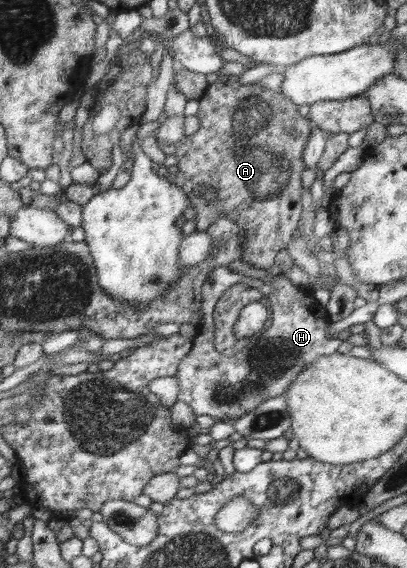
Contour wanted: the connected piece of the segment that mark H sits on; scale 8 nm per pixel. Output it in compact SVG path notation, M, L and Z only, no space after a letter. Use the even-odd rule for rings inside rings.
M228 266L213 269L213 282L209 284L209 290L205 290L205 306L201 305L201 310L201 325L197 325L193 339L195 344L188 357L180 362L179 373L174 375L180 389L176 400L187 403L197 417L207 415L217 421L229 422L243 418L271 398L284 395L308 366L321 356L338 353L343 342L326 338L325 332L331 322L325 307L312 292L292 283L283 273L271 282L264 282L237 273ZM233 285L245 285L262 292L270 304L271 320L245 348L232 356L224 356L214 346L211 314L221 294Z

